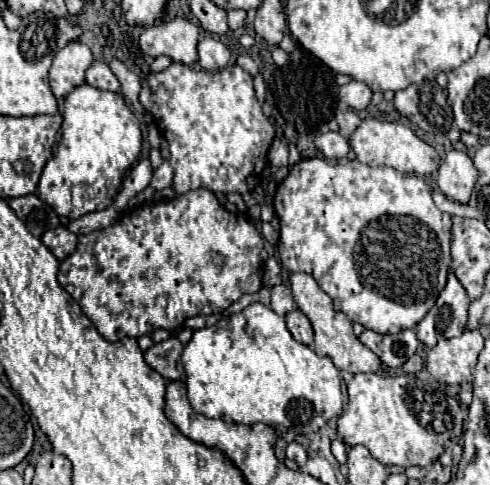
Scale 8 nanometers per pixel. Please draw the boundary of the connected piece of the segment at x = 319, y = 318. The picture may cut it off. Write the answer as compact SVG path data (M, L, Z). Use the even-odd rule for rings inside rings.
M298 271L298 273L290 273L290 283L292 283L292 295L294 295L298 309L312 323L312 329L314 329L312 349L314 349L314 353L330 357L340 371L348 371L354 375L356 373L382 373L384 371L380 359L358 341L358 337L352 331L352 323L346 319L346 315L332 309L332 299L318 287L314 277Z

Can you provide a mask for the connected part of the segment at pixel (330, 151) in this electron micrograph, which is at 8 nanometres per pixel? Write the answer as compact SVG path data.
M334 131L320 133L320 135L314 139L314 145L316 145L316 149L318 149L324 157L328 157L328 159L340 159L340 157L344 157L344 155L350 151L348 141L346 141L340 133L334 133Z

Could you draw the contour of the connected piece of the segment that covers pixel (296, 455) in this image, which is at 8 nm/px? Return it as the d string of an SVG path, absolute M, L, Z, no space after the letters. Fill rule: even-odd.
M290 443L288 449L286 449L286 457L294 459L302 467L306 463L306 449L302 445L298 445L298 443Z

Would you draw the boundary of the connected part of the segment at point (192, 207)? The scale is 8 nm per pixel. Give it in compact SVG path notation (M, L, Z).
M198 189L198 191L190 191L184 195L178 195L176 199L170 201L162 201L162 203L152 203L152 205L144 205L140 209L128 211L124 213L116 223L112 223L110 227L104 229L96 229L88 235L80 235L78 237L78 247L76 251L66 257L62 261L62 271L58 271L58 283L62 285L62 289L66 289L72 299L82 307L84 315L96 325L98 333L102 333L102 337L106 337L106 341L118 341L122 337L134 337L140 339L142 335L150 335L156 329L168 329L168 331L178 331L186 319L196 317L196 315L212 315L218 311L228 309L240 295L244 293L256 293L262 285L262 265L260 265L260 251L262 251L264 239L258 233L258 229L242 215L242 213L230 213L226 211L214 193L210 193L208 189Z

